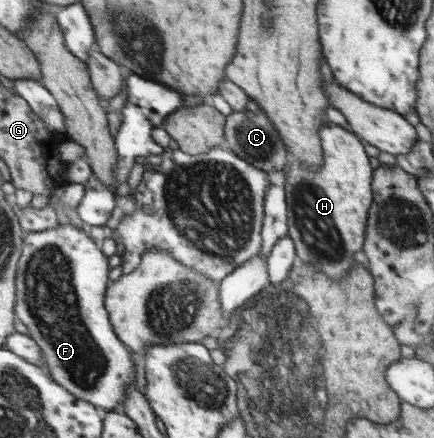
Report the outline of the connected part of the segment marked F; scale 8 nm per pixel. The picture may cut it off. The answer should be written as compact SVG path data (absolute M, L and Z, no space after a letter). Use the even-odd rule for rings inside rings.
M69 222L56 227L29 233L24 238L24 249L18 268L17 320L27 324L29 334L42 350L44 366L71 394L94 403L102 410L123 410L130 384L135 378L135 364L131 360L130 347L118 337L111 324L110 311L106 307L106 290L109 280L109 258L101 252L87 228L77 228Z

